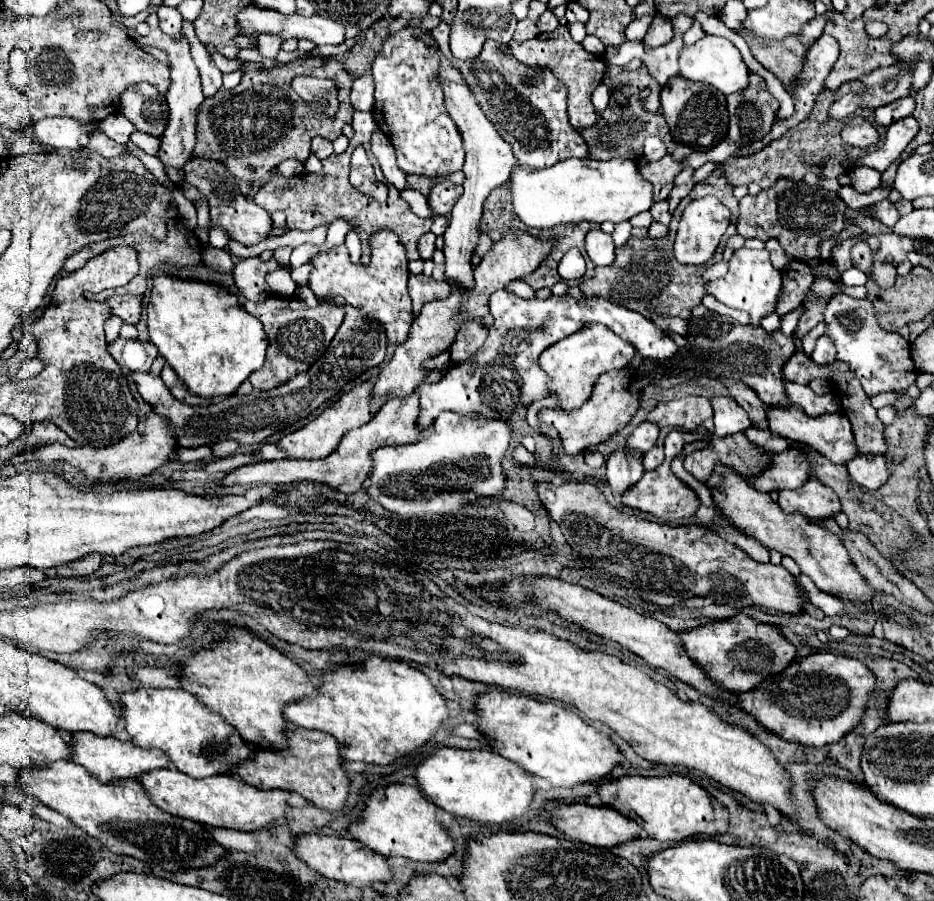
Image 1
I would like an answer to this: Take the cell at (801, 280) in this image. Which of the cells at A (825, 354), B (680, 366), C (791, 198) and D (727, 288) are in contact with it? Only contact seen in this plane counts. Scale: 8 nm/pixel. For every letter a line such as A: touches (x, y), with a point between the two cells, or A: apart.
A: apart
B: touches (793, 309)
C: touches (802, 261)
D: touches (780, 291)

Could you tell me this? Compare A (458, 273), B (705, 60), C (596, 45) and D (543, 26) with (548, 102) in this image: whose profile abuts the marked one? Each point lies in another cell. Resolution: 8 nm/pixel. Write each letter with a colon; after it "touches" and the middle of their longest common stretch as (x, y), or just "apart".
A: touches (490, 120)
B: apart
C: apart
D: apart

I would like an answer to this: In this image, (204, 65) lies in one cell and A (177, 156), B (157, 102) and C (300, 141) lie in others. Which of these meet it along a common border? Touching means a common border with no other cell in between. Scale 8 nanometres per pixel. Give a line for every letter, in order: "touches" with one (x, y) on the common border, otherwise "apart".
A: touches (194, 63)
B: apart
C: touches (214, 94)

